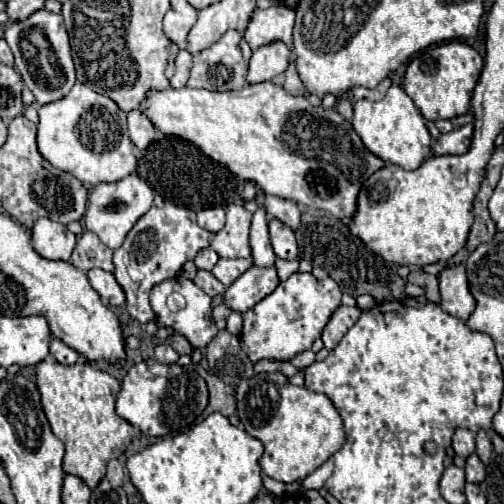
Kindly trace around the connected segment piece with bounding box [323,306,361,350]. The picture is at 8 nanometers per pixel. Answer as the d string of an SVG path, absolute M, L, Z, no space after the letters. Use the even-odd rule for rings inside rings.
M339 306L329 318L327 326L323 328L325 348L333 350L341 342L345 332L359 320L359 316L361 316L361 310L357 306Z

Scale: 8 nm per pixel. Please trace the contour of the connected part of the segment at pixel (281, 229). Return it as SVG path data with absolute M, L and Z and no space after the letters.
M271 218L269 234L271 234L271 244L275 250L275 256L279 260L295 260L297 258L299 246L295 240L295 232L289 226L283 226L283 222Z

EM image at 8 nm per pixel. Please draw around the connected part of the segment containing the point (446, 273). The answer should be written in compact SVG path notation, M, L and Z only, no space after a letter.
M457 264L441 270L439 288L441 288L441 308L455 318L467 320L475 310L475 298L469 292L465 266Z

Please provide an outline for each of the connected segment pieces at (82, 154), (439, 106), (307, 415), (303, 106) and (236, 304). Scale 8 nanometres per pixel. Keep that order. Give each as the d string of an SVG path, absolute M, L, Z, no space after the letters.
M75 84L67 98L39 106L37 146L41 156L55 168L73 174L83 184L117 182L137 170L135 146L127 134L127 114L115 102L95 90Z
M449 42L437 44L435 48L425 48L423 52L415 54L407 66L403 88L415 102L417 110L427 120L451 120L469 112L471 92L479 80L483 68L483 58L477 50L463 42Z
M281 372L243 378L243 382L235 386L235 400L243 428L265 446L265 454L259 462L261 470L277 482L291 484L303 480L345 442L343 420L333 402L325 394L289 384Z
M267 80L229 92L209 92L193 88L169 88L163 92L153 90L147 94L145 114L163 134L181 136L193 142L209 158L225 164L237 178L245 182L255 182L265 194L295 200L303 208L323 210L339 220L351 220L355 216L357 198L363 182L373 172L385 166L381 158L377 158L365 148L351 122L343 114L339 114L335 106L313 106L305 96L289 94L279 80Z
M251 266L241 274L225 292L225 304L233 312L245 312L269 296L279 286L279 276L275 266L259 268Z

